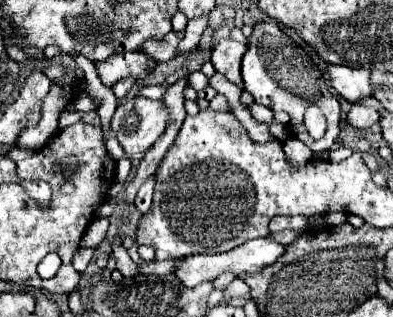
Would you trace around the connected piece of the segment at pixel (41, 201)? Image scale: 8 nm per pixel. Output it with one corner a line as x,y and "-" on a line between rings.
23,182
27,194
41,207
48,207
52,198
52,190
46,182

